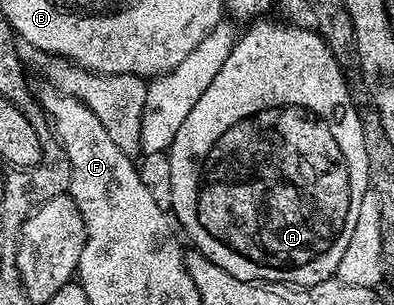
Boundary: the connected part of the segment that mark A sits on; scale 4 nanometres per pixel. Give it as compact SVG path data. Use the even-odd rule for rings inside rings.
M266 16L261 20L254 20L249 23L250 26L246 30L246 35L239 37L235 41L232 52L228 56L228 60L224 60L224 68L220 68L220 72L216 72L216 80L212 80L212 84L208 84L208 89L204 91L204 96L200 96L200 100L196 100L196 108L192 108L192 112L188 112L188 117L184 119L184 124L180 124L180 132L176 132L176 140L172 140L170 149L170 167L172 168L172 200L170 201L170 210L176 219L177 225L186 229L186 234L191 238L193 249L200 251L208 260L212 260L212 264L216 264L220 268L224 268L224 272L228 272L232 276L236 276L236 280L244 280L245 282L256 282L259 284L282 284L278 282L291 282L289 285L294 288L309 288L320 284L321 282L329 282L335 277L337 265L344 257L344 250L348 246L348 242L352 237L352 232L356 227L356 216L360 213L360 200L364 200L364 196L370 190L370 173L368 172L368 152L364 152L364 132L360 124L360 116L358 109L354 107L354 101L350 95L350 89L346 87L346 77L342 75L340 64L336 60L336 56L332 56L332 52L326 47L326 41L322 39L322 35L317 29L309 28L305 30L302 26L285 26L282 22L273 22L273 17Z

